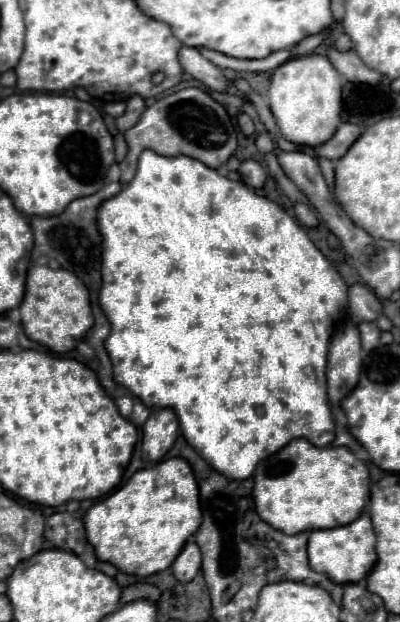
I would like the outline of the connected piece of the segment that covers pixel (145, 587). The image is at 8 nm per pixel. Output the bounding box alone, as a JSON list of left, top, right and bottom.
[120,582,160,606]

